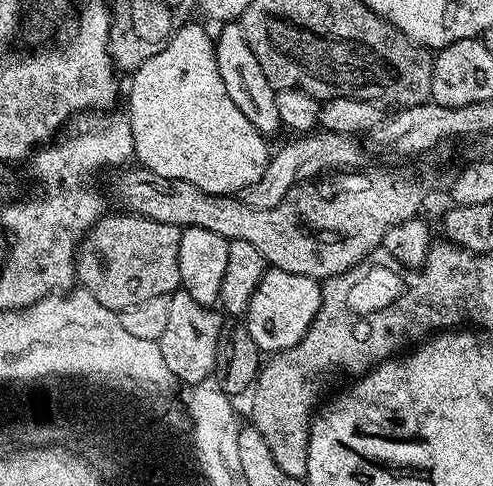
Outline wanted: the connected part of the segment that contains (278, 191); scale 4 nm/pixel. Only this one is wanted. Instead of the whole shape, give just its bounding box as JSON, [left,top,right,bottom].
[242,131,362,210]

